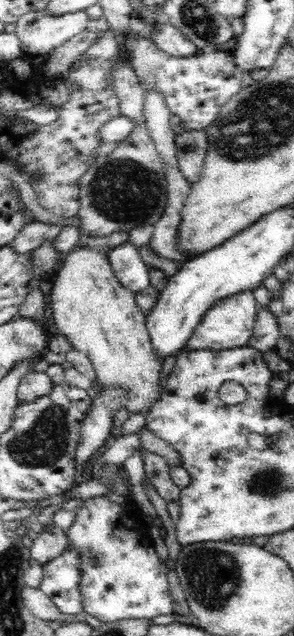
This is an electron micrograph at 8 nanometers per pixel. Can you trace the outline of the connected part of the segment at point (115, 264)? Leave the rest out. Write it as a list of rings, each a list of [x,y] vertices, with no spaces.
[[[130,241],[114,247],[107,253],[115,277],[124,288],[136,293],[151,286],[149,267],[140,257],[139,250]]]

